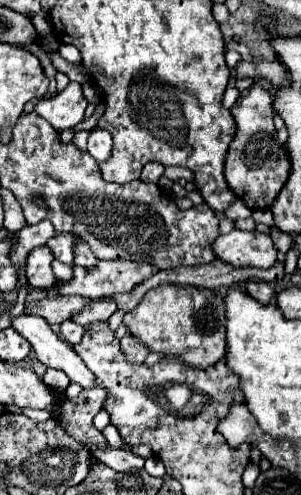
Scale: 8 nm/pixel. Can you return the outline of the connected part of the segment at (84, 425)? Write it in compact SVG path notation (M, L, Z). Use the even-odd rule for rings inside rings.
M94 387L94 389L82 389L76 399L66 399L62 403L60 416L62 428L84 445L88 443L104 445L106 439L94 427L92 419L102 409L102 403L106 397L108 395L104 389Z

